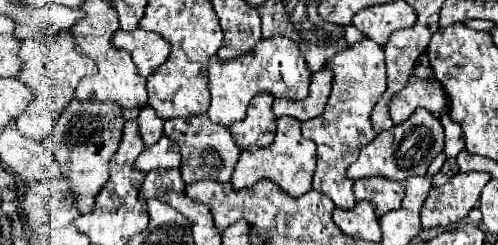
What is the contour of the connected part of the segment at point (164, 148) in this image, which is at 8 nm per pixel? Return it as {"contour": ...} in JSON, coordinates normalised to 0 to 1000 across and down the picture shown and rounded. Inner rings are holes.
{"contour":[[[325,555],[309,596],[293,604],[277,653],[273,686],[285,702],[301,702],[313,686],[357,686],[361,678],[361,612],[353,580]]]}

